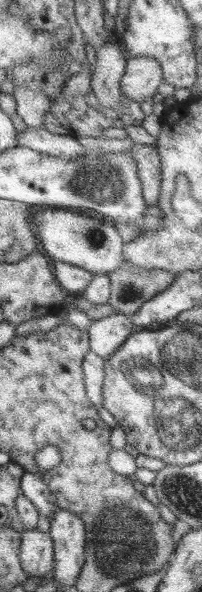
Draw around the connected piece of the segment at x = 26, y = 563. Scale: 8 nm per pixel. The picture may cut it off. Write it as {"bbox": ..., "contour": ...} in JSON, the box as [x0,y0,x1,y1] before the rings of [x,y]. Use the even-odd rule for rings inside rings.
{"bbox":[20,528,55,576],"contour":[[[37,528],[24,529],[20,538],[20,562],[23,570],[31,576],[51,576],[55,560],[50,534]]]}

